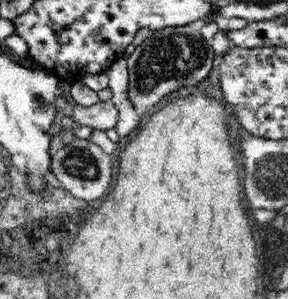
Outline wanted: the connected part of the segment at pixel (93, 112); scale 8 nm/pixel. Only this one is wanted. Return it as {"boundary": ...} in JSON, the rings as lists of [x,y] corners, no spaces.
{"boundary":[[[64,94],[57,96],[57,112],[70,116],[78,125],[89,126],[96,130],[108,130],[117,125],[119,119],[118,109],[114,101],[98,101],[90,106],[71,104],[66,101]]]}

